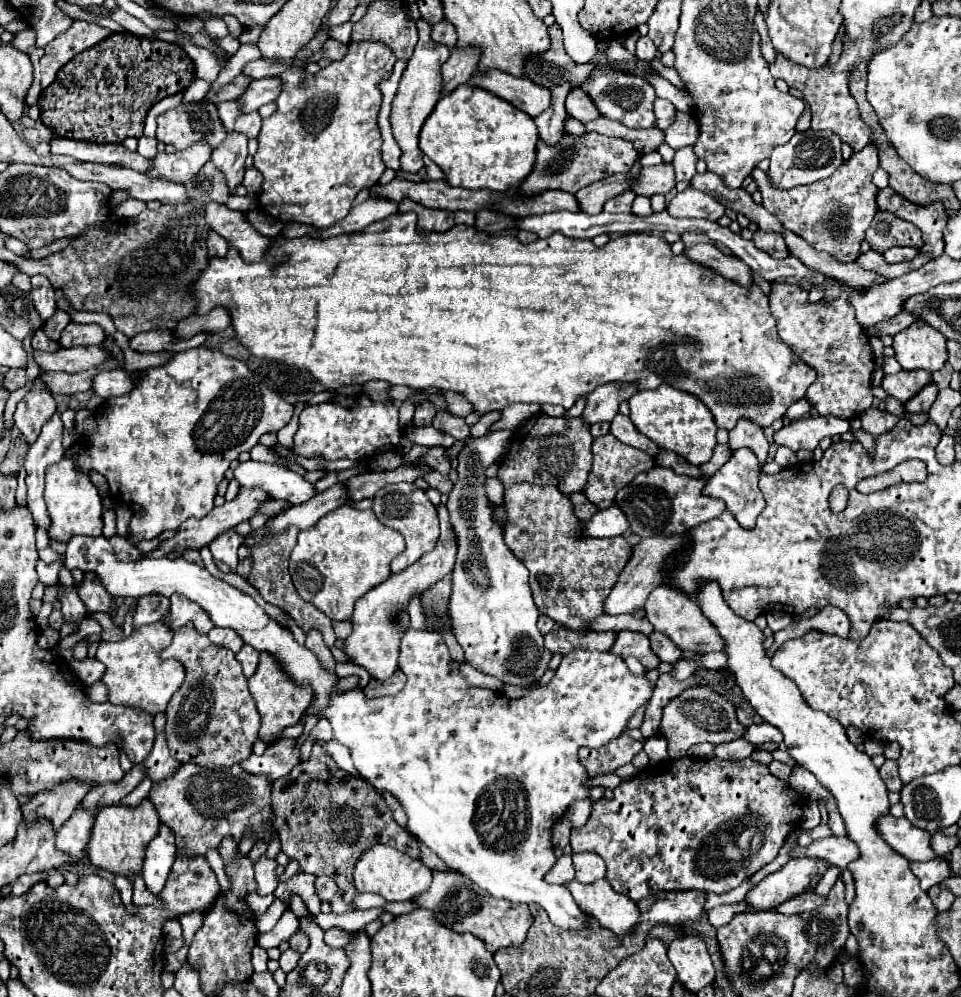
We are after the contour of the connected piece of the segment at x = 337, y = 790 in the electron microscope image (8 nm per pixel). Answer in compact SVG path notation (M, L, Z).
M316 743L310 759L296 765L286 777L276 779L272 787L274 827L278 829L282 851L298 861L304 873L326 875L336 881L338 891L330 901L332 913L336 915L354 911L350 905L356 895L352 869L364 849L382 843L394 845L414 859L420 857L416 837L392 819L382 795L368 781L344 777L344 773L346 771L330 759L324 747Z

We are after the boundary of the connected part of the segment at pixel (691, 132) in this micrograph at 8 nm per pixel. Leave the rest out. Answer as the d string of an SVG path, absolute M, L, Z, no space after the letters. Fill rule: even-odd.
M678 113L676 121L664 131L664 135L666 135L666 143L672 149L694 145L696 137L698 137L698 123L696 123L694 115Z

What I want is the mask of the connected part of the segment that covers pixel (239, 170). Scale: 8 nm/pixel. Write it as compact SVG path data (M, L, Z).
M228 133L226 143L222 143L218 149L212 151L212 163L218 167L218 171L224 175L226 185L230 189L230 195L236 195L236 187L243 180L245 172L245 159L248 139L240 133Z

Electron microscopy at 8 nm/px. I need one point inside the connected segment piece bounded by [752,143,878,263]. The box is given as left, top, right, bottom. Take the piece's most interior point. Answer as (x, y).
(832, 215)

